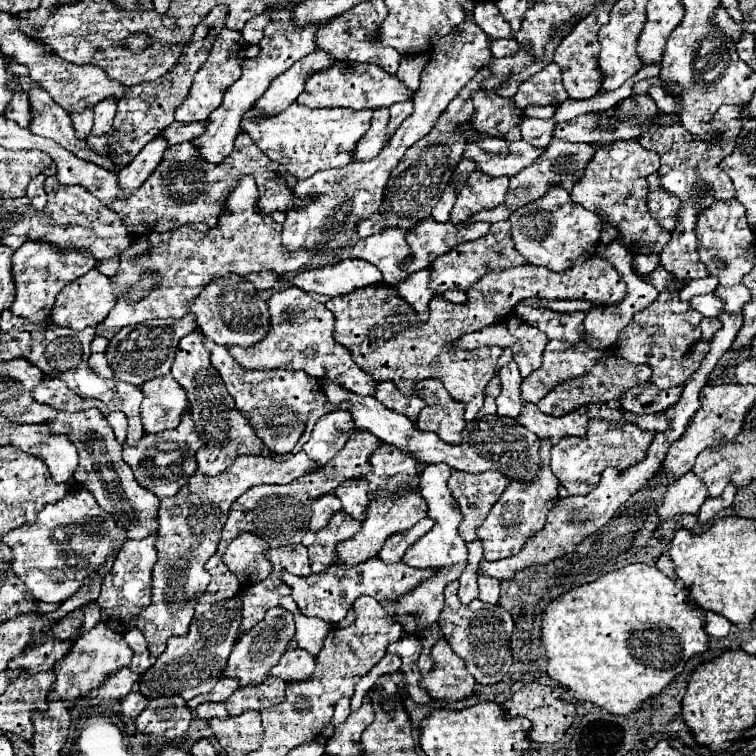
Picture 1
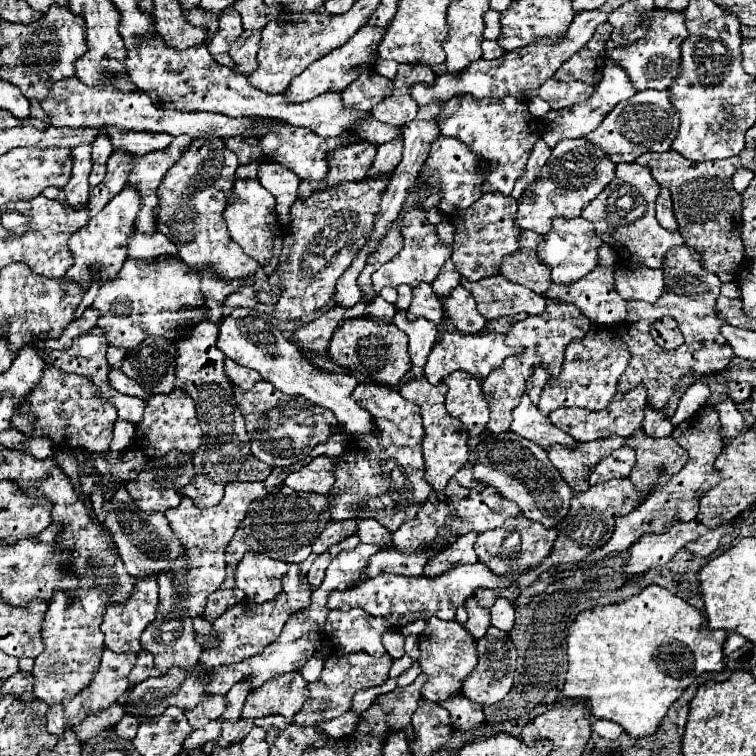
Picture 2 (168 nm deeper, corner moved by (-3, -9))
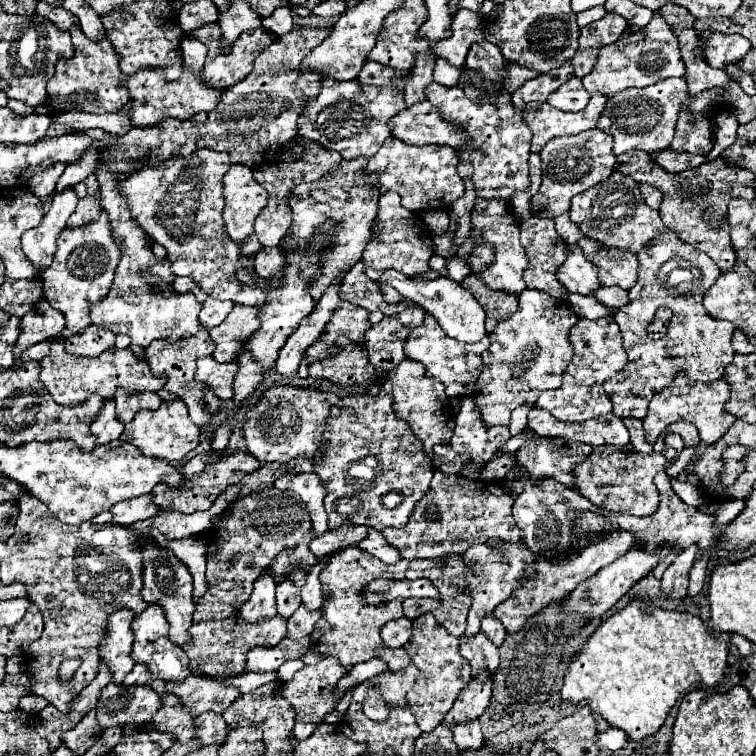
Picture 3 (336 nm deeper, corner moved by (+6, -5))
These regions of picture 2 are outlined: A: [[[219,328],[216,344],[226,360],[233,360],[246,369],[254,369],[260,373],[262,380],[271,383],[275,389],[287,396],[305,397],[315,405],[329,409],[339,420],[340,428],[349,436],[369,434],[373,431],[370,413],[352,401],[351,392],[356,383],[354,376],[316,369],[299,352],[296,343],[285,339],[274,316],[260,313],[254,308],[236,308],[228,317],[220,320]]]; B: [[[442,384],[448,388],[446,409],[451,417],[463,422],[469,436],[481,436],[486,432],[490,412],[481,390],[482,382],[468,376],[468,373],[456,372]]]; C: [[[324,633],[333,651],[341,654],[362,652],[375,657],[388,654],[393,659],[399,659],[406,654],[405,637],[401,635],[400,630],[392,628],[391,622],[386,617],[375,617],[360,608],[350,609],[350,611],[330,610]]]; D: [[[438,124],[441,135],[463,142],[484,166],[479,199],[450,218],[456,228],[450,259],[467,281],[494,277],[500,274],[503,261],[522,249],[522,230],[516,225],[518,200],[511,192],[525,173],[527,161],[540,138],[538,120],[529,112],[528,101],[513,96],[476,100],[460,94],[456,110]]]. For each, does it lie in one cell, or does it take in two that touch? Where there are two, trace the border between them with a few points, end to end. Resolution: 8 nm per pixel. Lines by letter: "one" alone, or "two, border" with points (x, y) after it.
A: one
B: one
C: two, border (391, 628), (380, 637), (384, 650), (387, 653)
D: two, border (481, 193), (497, 191), (503, 195), (510, 196)

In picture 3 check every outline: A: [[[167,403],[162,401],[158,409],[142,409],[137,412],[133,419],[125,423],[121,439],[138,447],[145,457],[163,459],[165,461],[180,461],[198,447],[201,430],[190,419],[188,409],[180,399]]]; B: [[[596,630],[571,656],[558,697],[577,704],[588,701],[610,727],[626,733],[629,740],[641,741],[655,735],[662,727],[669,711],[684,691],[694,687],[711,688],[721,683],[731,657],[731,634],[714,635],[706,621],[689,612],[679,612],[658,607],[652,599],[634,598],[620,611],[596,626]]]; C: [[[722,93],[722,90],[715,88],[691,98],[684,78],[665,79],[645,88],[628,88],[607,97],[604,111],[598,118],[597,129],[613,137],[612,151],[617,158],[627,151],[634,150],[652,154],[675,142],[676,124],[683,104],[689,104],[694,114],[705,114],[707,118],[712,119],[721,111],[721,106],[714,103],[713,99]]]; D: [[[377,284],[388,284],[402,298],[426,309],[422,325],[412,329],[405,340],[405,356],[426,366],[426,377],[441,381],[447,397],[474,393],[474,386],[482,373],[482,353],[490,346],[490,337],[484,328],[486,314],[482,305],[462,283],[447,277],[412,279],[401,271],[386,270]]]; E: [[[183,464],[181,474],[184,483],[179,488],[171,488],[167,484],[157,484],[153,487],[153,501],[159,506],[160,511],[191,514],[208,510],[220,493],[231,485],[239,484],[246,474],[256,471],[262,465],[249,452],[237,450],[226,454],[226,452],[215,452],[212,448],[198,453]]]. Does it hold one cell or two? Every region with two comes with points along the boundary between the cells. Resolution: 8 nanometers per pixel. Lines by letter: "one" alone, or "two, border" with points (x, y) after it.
A: one
B: one
C: one
D: two, border (427, 314), (431, 314), (447, 334), (463, 342), (475, 342), (487, 334)
E: one

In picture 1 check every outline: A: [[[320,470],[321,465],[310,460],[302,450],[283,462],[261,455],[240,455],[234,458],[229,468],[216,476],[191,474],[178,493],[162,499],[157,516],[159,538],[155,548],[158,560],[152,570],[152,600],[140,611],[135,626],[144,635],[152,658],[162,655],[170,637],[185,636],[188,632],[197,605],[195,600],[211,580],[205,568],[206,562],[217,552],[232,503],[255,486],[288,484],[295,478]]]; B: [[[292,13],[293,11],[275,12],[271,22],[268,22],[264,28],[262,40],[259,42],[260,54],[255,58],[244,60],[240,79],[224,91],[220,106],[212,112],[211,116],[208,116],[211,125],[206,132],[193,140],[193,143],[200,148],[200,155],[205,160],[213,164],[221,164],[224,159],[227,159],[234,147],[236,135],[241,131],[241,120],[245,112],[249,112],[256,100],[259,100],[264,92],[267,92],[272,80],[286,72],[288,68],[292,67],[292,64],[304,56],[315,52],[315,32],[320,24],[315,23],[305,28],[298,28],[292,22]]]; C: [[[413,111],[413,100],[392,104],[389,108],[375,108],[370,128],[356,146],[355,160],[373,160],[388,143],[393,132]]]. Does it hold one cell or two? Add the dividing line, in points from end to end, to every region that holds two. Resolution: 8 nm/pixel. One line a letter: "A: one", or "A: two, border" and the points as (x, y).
A: one
B: one
C: two, border (389, 108), (387, 132), (390, 137)

